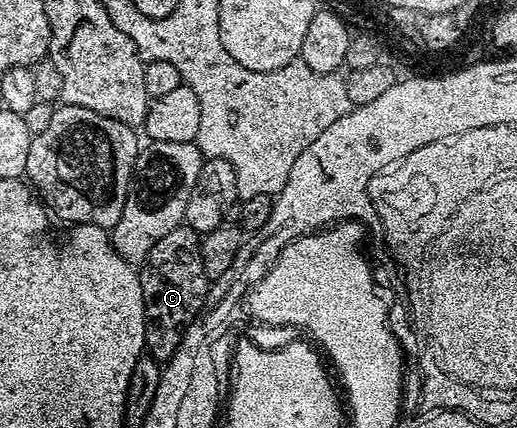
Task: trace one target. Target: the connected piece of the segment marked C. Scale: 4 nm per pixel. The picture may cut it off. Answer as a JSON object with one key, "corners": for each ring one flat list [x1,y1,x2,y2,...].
{"corners":[[186,225,179,226,153,247,141,267,139,274,147,317,145,347,148,356,160,363,170,361,183,339,184,330,204,308,210,280,201,261,201,241,199,233]]}

